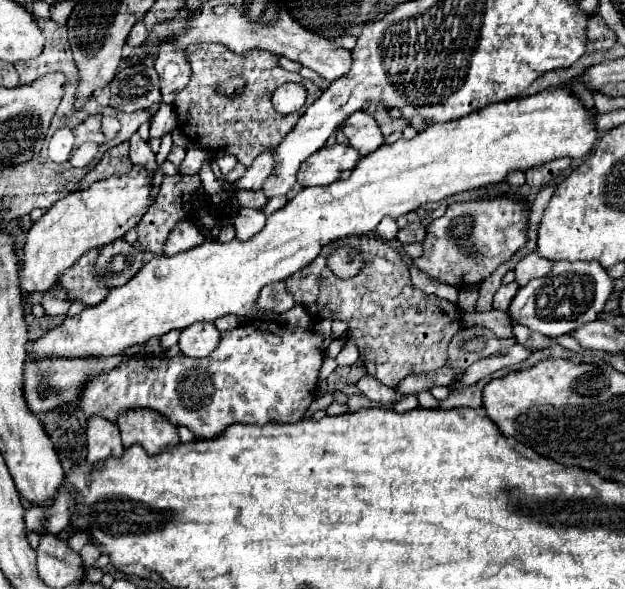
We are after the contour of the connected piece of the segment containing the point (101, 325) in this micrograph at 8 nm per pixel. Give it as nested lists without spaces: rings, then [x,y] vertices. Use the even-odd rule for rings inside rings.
[[[550,87],[538,95],[514,99],[508,103],[488,105],[464,119],[456,119],[444,125],[432,125],[420,131],[414,139],[398,139],[396,143],[384,143],[370,155],[362,157],[360,163],[352,169],[348,179],[338,179],[328,187],[308,187],[294,195],[282,209],[274,211],[260,233],[256,233],[248,241],[232,239],[228,243],[208,241],[192,251],[184,251],[180,255],[158,255],[150,263],[146,263],[134,279],[130,279],[122,287],[114,287],[112,293],[96,307],[86,307],[76,317],[66,317],[64,323],[52,331],[48,331],[42,339],[32,343],[30,357],[112,357],[122,353],[132,345],[142,345],[152,337],[162,337],[172,329],[184,329],[196,321],[216,321],[224,315],[238,315],[244,319],[266,317],[278,319],[280,313],[262,311],[256,307],[260,289],[274,281],[284,281],[294,275],[298,269],[312,263],[320,249],[336,239],[346,235],[366,235],[376,229],[382,217],[398,219],[418,207],[434,201],[442,201],[448,195],[498,185],[506,179],[510,169],[528,169],[534,165],[542,165],[560,157],[582,159],[586,157],[594,143],[598,131],[594,127],[594,113],[588,113],[578,97],[568,89]]]

